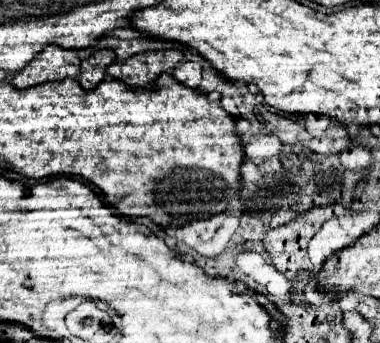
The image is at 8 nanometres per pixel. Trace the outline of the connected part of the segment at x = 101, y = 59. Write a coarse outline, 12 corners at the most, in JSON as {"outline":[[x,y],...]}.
{"outline":[[112,49],[94,51],[82,61],[78,83],[90,91],[116,61]]}

